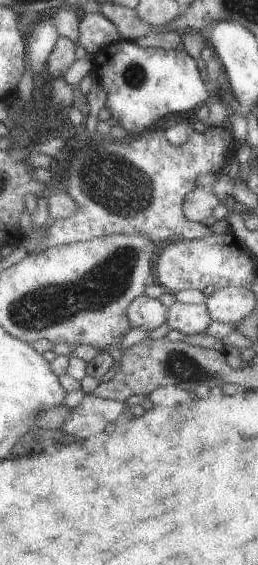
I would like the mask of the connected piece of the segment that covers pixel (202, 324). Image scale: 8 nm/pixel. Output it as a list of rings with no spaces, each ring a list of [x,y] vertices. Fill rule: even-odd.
[[[179,302],[168,309],[166,322],[170,330],[174,329],[185,335],[203,333],[212,323],[204,303]]]

